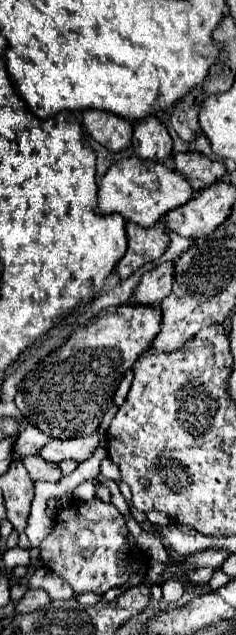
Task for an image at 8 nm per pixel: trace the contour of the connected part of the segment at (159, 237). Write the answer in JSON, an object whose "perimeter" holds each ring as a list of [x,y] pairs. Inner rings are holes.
{"perimeter":[[[162,220],[150,228],[144,228],[136,222],[126,222],[126,234],[128,234],[128,250],[120,260],[120,264],[116,266],[120,278],[128,278],[146,262],[158,260],[170,244],[168,230]]]}

